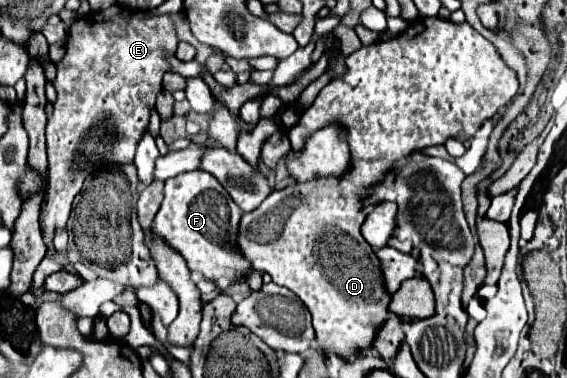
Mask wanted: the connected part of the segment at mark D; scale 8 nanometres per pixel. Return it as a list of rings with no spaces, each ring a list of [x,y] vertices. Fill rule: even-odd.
[[[418,17],[404,33],[400,33],[398,39],[378,41],[348,55],[344,75],[340,79],[332,79],[302,113],[298,125],[290,129],[288,139],[292,151],[302,151],[304,139],[308,139],[312,131],[326,127],[326,123],[338,123],[348,131],[350,169],[336,179],[310,179],[308,183],[296,183],[286,189],[272,191],[272,195],[258,209],[242,215],[238,247],[256,271],[268,273],[276,285],[296,293],[308,307],[312,313],[318,351],[322,355],[332,353],[346,361],[356,359],[360,351],[372,349],[376,331],[388,319],[388,303],[392,295],[386,291],[380,259],[376,259],[372,245],[364,241],[360,233],[366,219],[362,201],[370,197],[374,185],[384,181],[394,163],[410,153],[444,145],[448,139],[458,139],[464,143],[474,137],[478,127],[486,119],[492,119],[516,95],[516,91],[516,73],[502,61],[496,47],[472,25],[456,25],[440,17]]]

